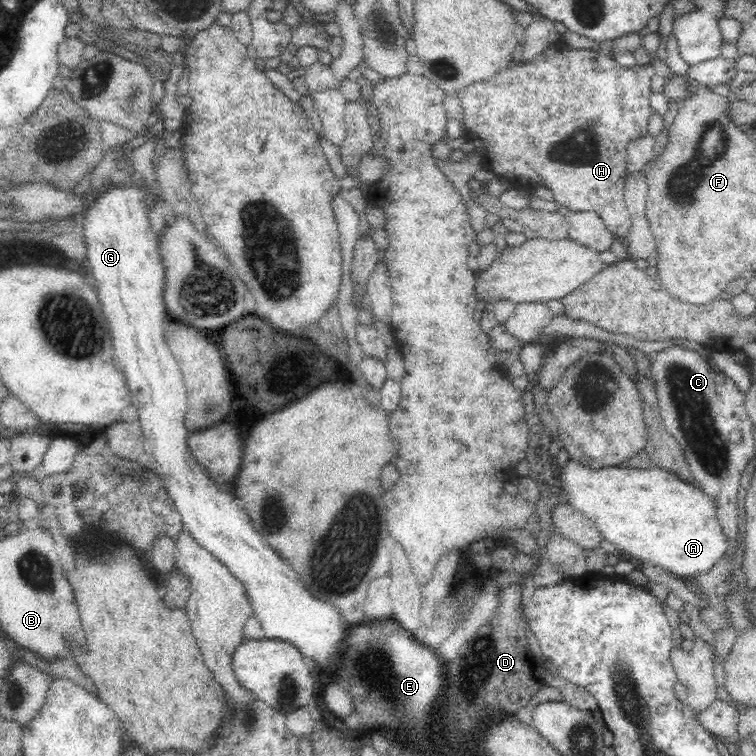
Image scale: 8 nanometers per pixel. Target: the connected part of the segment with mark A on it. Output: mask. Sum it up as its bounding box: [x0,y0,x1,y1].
[561,459,729,581]

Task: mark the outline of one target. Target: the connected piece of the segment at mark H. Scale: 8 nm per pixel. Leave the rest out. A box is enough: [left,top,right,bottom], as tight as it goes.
[457,44,655,239]

